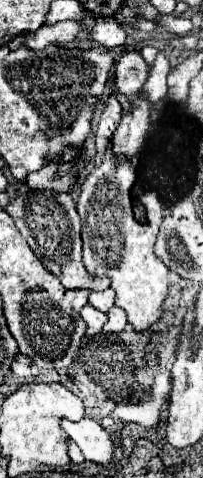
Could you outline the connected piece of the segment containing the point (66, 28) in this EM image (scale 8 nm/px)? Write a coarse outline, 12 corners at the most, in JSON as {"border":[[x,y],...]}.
{"border":[[78,21],[42,25],[24,35],[24,47],[44,49],[74,41]]}

